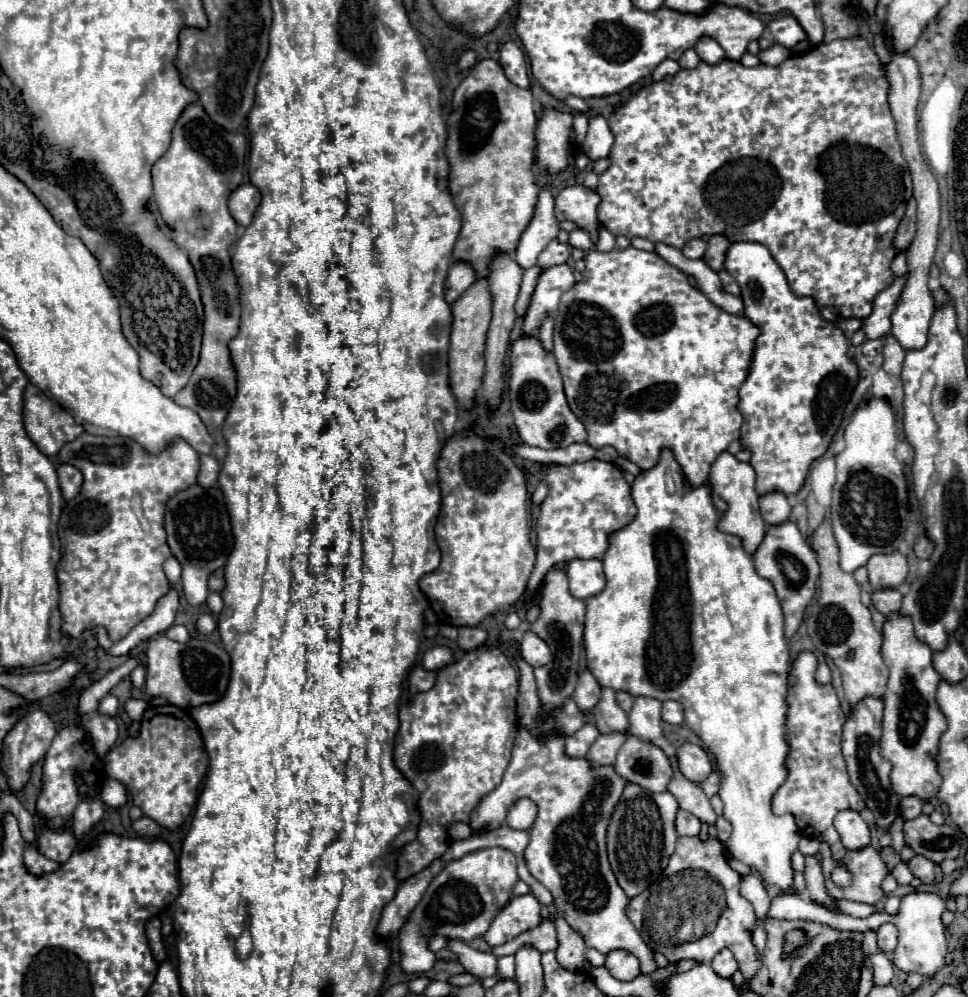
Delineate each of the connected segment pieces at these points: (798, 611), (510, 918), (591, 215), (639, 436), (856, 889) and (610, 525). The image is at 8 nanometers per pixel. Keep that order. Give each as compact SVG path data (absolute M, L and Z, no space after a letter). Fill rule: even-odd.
M786 521L782 525L770 527L770 531L766 533L762 545L758 547L758 551L754 553L752 559L754 559L758 575L768 579L774 585L778 601L784 611L784 623L786 623L784 635L792 637L796 633L796 629L800 627L804 611L816 593L816 581L818 581L820 569L818 569L818 561L816 561L814 551L806 543L806 539L800 535L796 523Z
M534 895L514 897L490 923L484 939L490 947L512 941L520 933L534 929L540 921L540 903Z
M572 185L556 195L556 217L558 221L574 221L580 229L590 233L592 243L598 241L598 205L600 195L584 185Z
M626 247L626 249L612 249L612 251L596 251L592 249L586 255L586 269L582 271L582 281L576 283L568 293L562 295L560 301L560 311L554 321L554 357L560 367L560 375L564 381L564 393L568 399L570 409L578 419L584 423L586 433L588 433L588 445L600 449L606 445L612 445L622 457L628 461L636 463L642 471L648 471L658 463L658 457L664 449L670 449L674 459L680 463L684 477L692 487L700 487L708 481L708 473L716 457L726 451L726 447L740 437L740 425L742 425L742 415L738 413L738 389L742 381L748 375L750 359L752 359L752 347L754 339L758 335L758 327L754 327L748 319L740 315L732 315L716 307L700 289L688 283L686 273L676 269L674 265L666 263L662 257L650 251L642 251L636 247Z
M826 843L820 845L822 855L822 871L826 877L828 893L836 899L848 899L858 903L870 903L874 905L884 897L884 891L880 889L882 879L888 875L888 869L884 861L880 859L880 853L874 847L866 847L860 851L848 851L842 859L842 863L848 863L848 871L854 877L854 883L850 887L836 887L830 879L832 869L836 861L830 855L830 847Z
M590 461L580 465L558 465L550 463L544 467L546 483L550 487L548 497L540 505L538 517L538 561L528 579L528 597L524 605L532 605L538 581L544 573L558 563L570 563L572 559L602 559L608 549L608 537L618 529L626 527L634 515L636 505L632 501L630 485L622 471L608 461Z

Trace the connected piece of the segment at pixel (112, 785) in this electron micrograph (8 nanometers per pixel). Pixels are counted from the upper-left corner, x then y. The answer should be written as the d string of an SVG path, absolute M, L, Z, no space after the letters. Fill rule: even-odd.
M106 779L106 783L102 785L102 791L100 791L100 797L110 807L126 805L126 789L116 779Z

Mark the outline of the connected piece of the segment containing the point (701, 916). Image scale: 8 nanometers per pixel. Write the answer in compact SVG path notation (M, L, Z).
M700 835L680 837L664 869L664 881L656 885L656 893L652 889L640 893L626 909L644 943L674 963L680 959L710 963L718 949L728 947L738 961L744 981L750 981L762 967L762 957L752 945L752 931L758 927L758 919L754 907L738 891L740 875L730 869L724 845L716 837L706 841Z

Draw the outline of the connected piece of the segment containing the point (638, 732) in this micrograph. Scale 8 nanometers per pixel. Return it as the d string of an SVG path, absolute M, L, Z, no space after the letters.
M636 697L634 707L628 713L630 733L636 735L638 739L646 739L648 743L662 747L662 751L670 757L670 761L676 761L676 747L670 741L666 741L662 735L660 709L662 701L650 697Z

